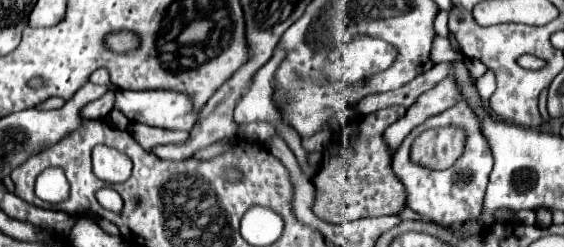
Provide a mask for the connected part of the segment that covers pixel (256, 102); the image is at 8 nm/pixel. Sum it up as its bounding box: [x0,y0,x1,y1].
[234,47,286,125]

